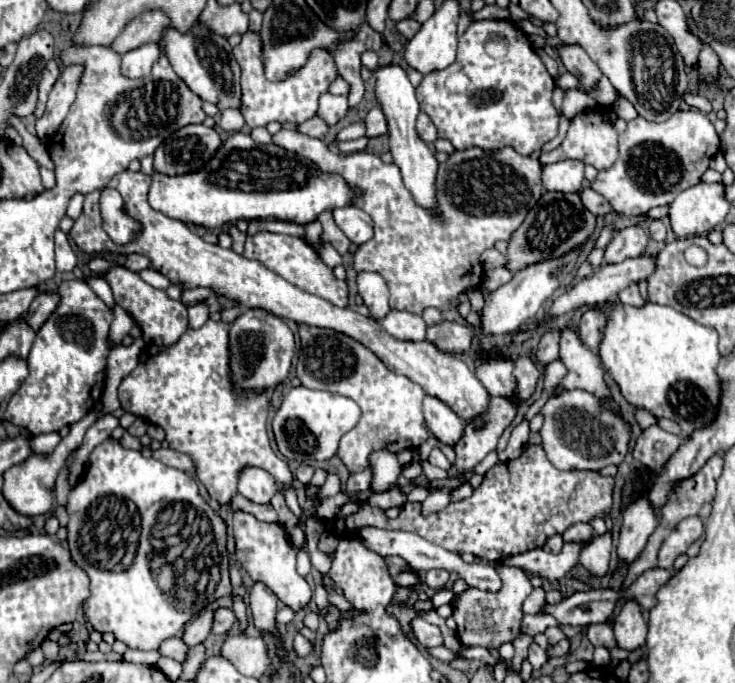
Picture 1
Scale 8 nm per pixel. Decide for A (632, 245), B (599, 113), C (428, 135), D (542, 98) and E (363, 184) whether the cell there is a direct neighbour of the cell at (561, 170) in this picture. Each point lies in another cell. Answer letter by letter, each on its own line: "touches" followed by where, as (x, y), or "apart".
A: apart
B: touches (565, 158)
C: apart
D: apart
E: touches (541, 178)

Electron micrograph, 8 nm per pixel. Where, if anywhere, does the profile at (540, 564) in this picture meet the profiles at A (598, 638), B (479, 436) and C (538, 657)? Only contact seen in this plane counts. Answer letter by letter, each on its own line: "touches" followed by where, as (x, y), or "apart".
A: apart
B: apart
C: apart

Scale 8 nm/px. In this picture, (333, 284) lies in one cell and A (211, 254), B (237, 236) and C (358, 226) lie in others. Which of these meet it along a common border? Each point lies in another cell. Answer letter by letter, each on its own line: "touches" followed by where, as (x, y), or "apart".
A: touches (292, 282)
B: touches (243, 245)
C: apart

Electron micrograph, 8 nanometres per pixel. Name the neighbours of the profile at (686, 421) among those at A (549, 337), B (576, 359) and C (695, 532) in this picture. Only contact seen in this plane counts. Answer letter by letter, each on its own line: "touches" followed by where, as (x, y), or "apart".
A: apart
B: touches (601, 360)
C: apart

